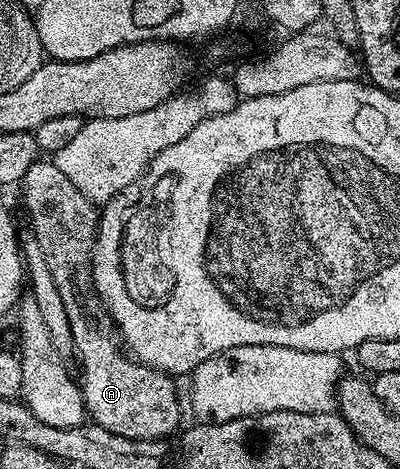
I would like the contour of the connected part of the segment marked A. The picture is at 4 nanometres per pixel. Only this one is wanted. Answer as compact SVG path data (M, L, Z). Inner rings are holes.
M40 158L36 160L33 166L29 166L29 170L21 181L21 189L22 188L23 204L27 207L28 218L31 219L29 231L35 235L37 242L41 242L41 254L45 254L45 262L49 266L49 274L53 274L53 282L57 282L57 291L61 293L61 303L65 305L65 315L69 317L69 330L73 330L73 356L74 359L79 359L79 368L83 371L83 380L81 376L81 387L83 389L83 407L86 415L90 417L94 423L100 424L102 428L109 430L113 434L117 434L121 438L133 438L134 440L161 440L170 437L172 433L180 427L180 425L178 426L179 392L175 389L176 381L168 376L162 368L150 368L149 366L140 364L138 360L132 358L130 355L125 354L120 341L117 339L115 321L112 320L103 301L100 300L98 291L93 287L91 278L91 254L95 251L95 241L99 230L100 209L92 204L89 198L85 198L85 194L81 194L81 190L77 190L77 186L73 186L73 182L69 182L69 178L65 178L65 174L61 174L61 170L57 170L55 163L47 158Z

